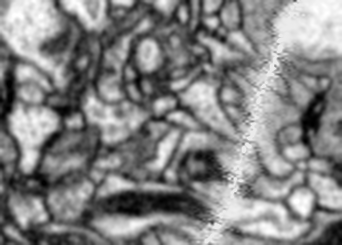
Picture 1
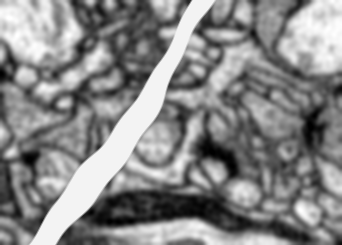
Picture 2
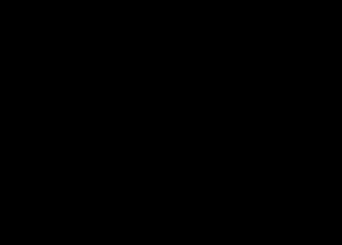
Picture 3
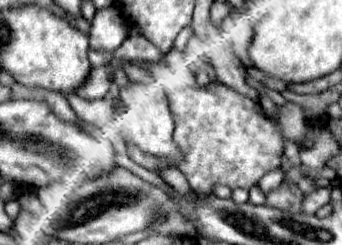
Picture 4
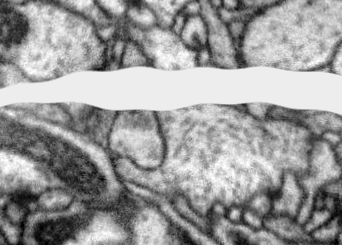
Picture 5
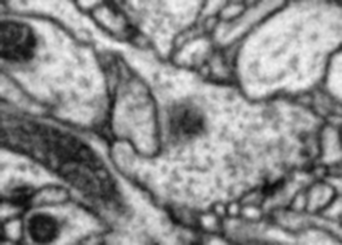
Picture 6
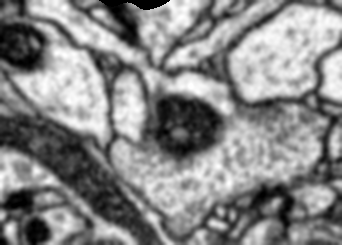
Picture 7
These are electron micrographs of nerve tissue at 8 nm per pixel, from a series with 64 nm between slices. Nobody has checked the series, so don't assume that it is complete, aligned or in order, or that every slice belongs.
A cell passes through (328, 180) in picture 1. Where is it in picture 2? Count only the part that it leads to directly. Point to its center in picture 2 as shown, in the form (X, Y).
(339, 210)

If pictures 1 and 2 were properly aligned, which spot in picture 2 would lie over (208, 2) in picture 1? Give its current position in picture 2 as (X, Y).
(222, 1)

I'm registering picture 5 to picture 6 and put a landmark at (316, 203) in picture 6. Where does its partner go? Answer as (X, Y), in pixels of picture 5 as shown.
(315, 223)

